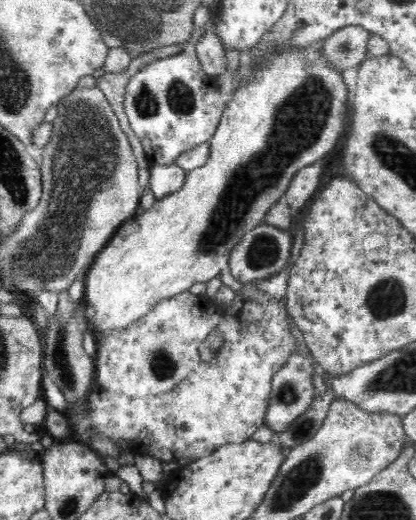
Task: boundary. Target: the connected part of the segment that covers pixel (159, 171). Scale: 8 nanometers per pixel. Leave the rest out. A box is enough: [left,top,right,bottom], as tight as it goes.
[149,163,187,199]

